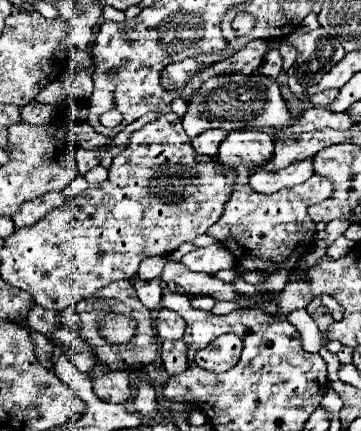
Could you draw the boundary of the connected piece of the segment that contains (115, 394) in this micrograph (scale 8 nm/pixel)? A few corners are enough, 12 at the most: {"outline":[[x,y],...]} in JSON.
{"outline":[[112,370],[92,380],[94,394],[106,402],[132,396],[126,370]]}

